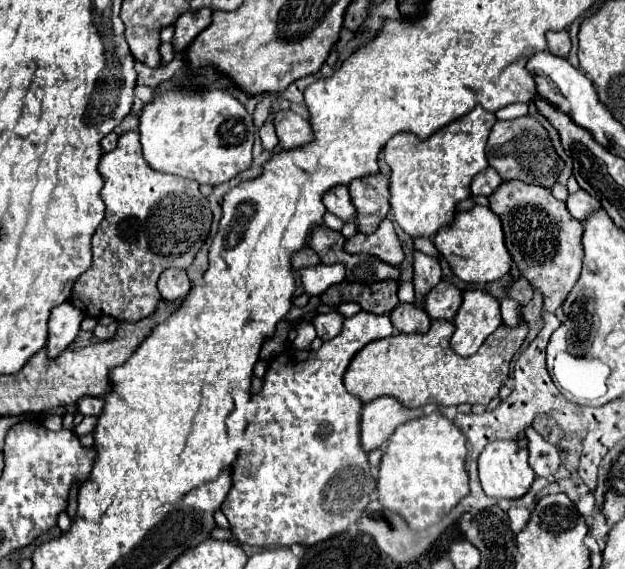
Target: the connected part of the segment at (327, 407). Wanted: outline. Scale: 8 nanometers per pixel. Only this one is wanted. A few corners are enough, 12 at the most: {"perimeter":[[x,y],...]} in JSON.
{"perimeter":[[359,311],[271,361],[223,513],[315,545],[375,493],[343,375],[389,337]]}

